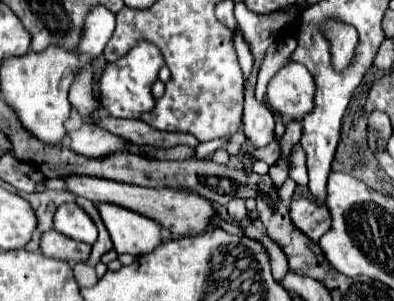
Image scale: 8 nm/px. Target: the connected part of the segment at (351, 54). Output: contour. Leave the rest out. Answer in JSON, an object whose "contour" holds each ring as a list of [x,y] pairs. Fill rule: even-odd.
{"contour":[[[327,19],[321,27],[321,33],[329,41],[331,51],[331,65],[335,71],[345,71],[353,59],[355,59],[355,47],[357,47],[357,29],[353,25],[343,25],[337,19]]]}

